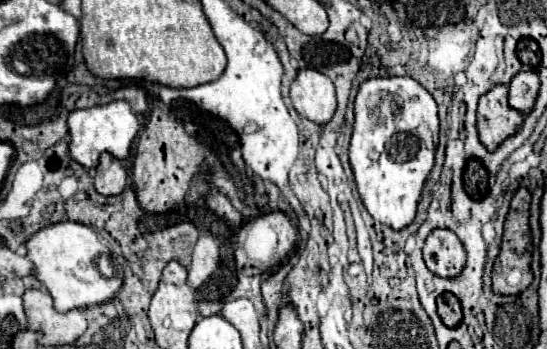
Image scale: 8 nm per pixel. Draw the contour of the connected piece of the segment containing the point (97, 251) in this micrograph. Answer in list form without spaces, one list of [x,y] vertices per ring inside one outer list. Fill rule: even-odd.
[[[60,221],[48,227],[42,227],[26,241],[26,257],[34,263],[34,277],[48,289],[54,299],[56,311],[70,311],[70,309],[84,309],[90,305],[106,303],[116,297],[122,289],[124,271],[118,261],[112,259],[112,253],[106,245],[98,241],[98,235],[92,227],[76,223],[76,221]],[[106,255],[112,259],[114,275],[106,277],[100,267],[98,259]]]

